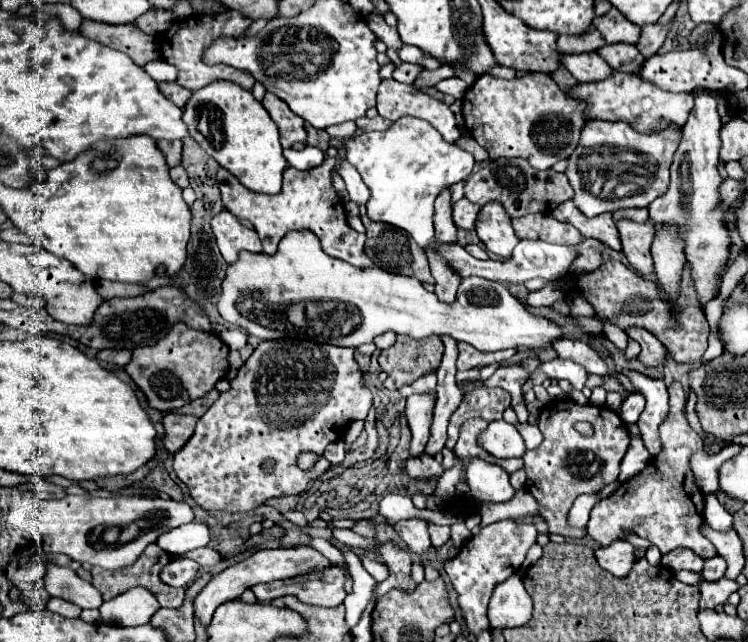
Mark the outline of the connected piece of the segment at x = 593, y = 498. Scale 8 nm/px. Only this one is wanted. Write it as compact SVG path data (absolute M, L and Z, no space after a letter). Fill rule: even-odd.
M583 494L583 496L579 496L579 498L575 500L575 504L573 504L571 510L577 512L577 526L579 526L579 528L581 528L581 526L587 526L589 514L591 514L593 506L595 506L599 500L601 500L599 494Z

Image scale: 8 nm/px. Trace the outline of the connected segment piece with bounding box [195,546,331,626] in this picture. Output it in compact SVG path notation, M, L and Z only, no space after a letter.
M297 546L297 548L275 548L275 550L259 550L255 554L251 554L245 560L239 560L237 564L229 566L227 570L215 574L211 578L211 582L201 590L201 594L195 598L195 618L201 620L203 626L207 626L207 622L211 622L213 612L217 610L217 606L221 606L223 602L231 602L237 600L247 588L261 584L261 582L271 582L271 580L285 580L285 578L295 578L301 574L309 574L313 570L325 570L329 568L331 562L317 552L313 546Z

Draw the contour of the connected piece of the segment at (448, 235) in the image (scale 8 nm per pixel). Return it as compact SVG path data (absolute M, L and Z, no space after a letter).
M443 190L435 202L435 244L455 244L457 242L457 226L451 218L451 206L449 206L449 190Z

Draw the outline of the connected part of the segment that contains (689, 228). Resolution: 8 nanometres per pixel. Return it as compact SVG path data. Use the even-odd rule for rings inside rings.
M695 90L695 108L683 128L675 160L671 164L671 184L669 190L651 202L649 220L663 226L679 228L679 238L685 242L683 252L691 268L693 286L697 292L699 306L705 308L707 302L719 296L721 276L729 264L731 236L725 222L725 212L721 210L719 186L723 178L719 176L719 150L721 150L721 118L717 114L717 98L707 94L707 90Z

